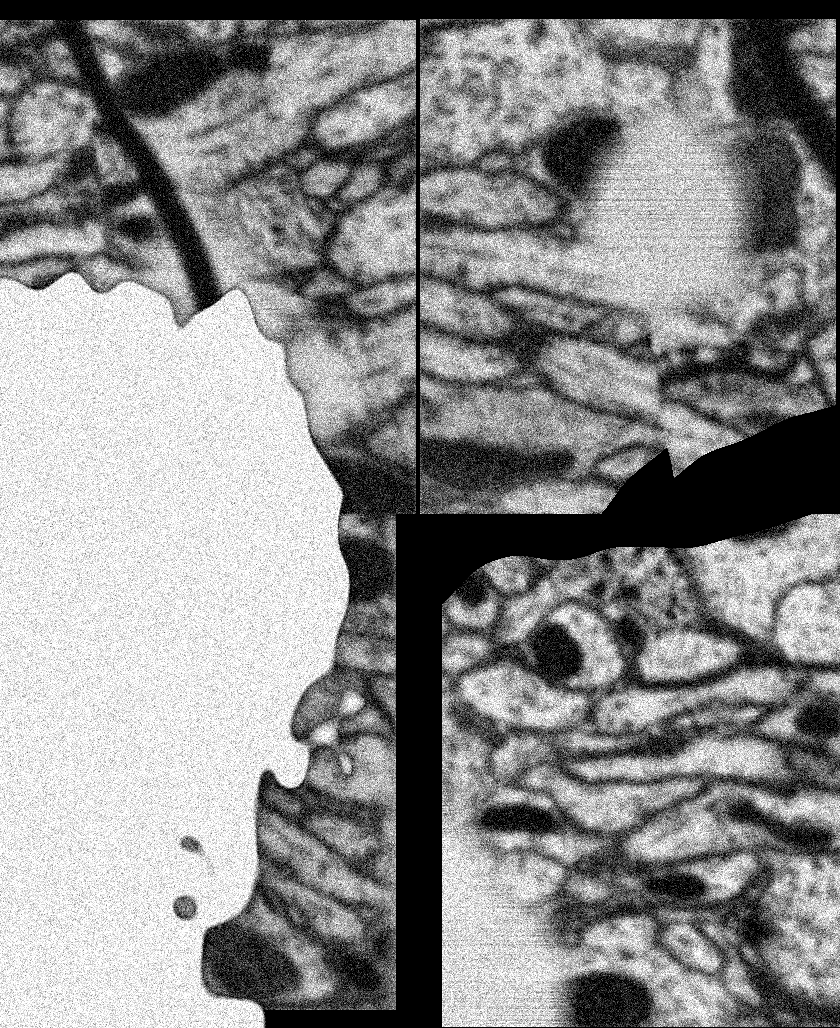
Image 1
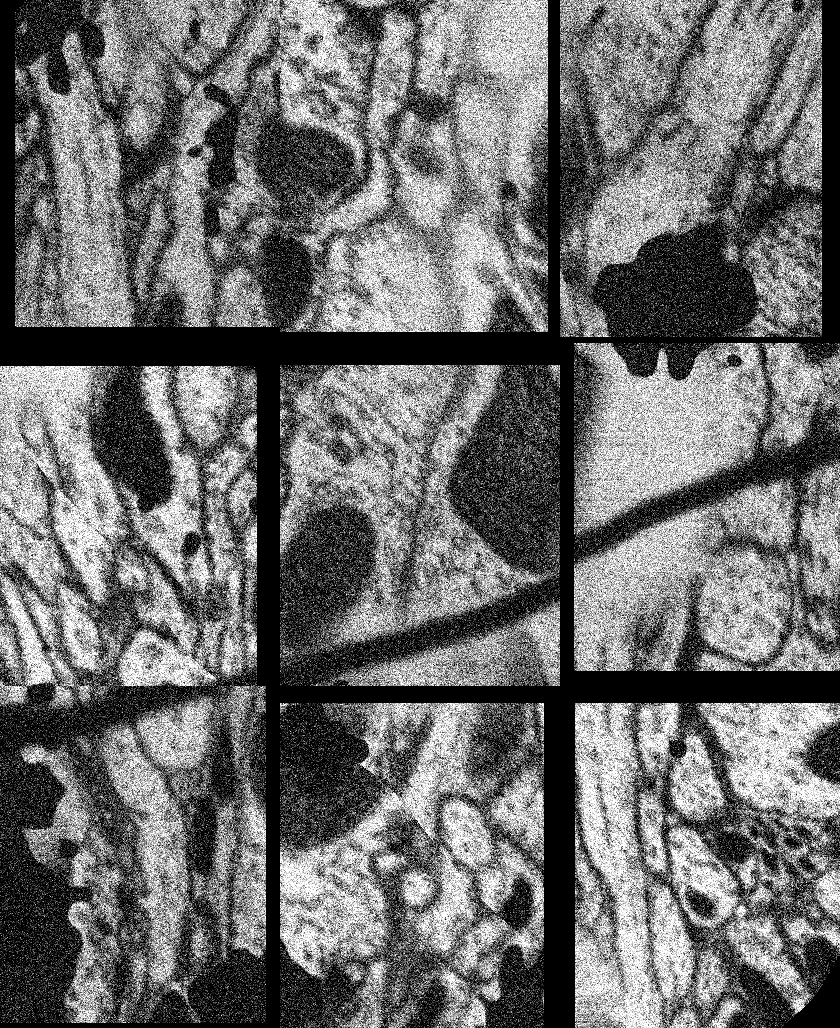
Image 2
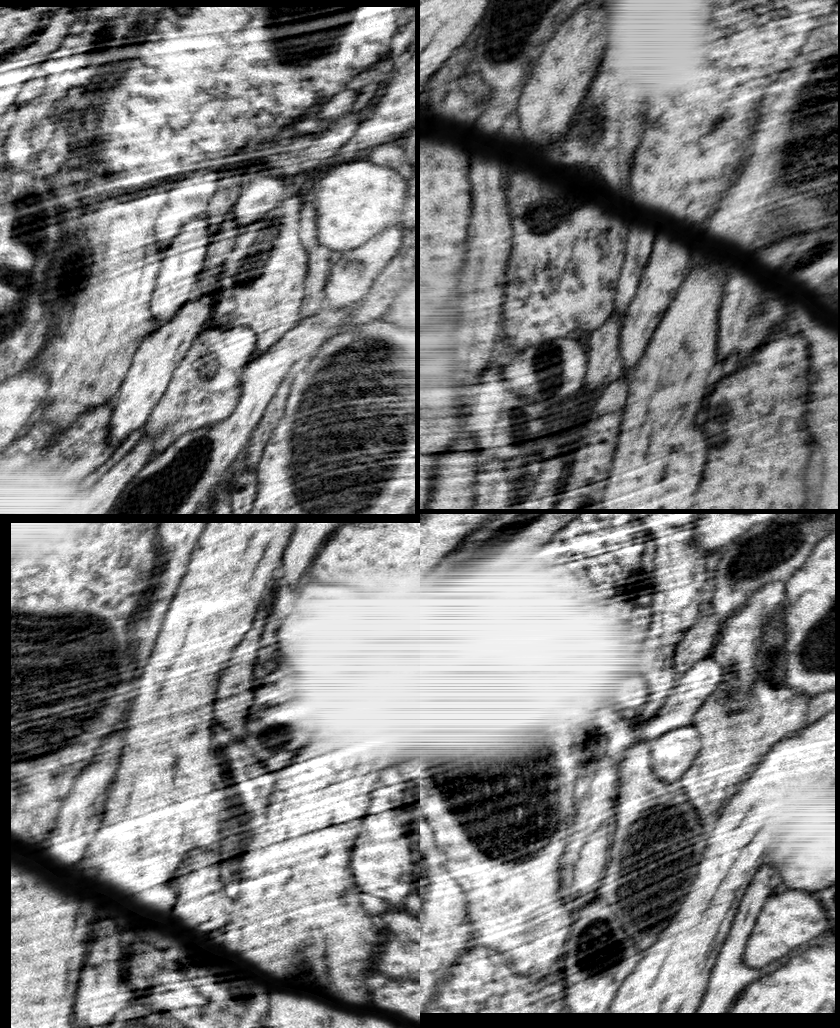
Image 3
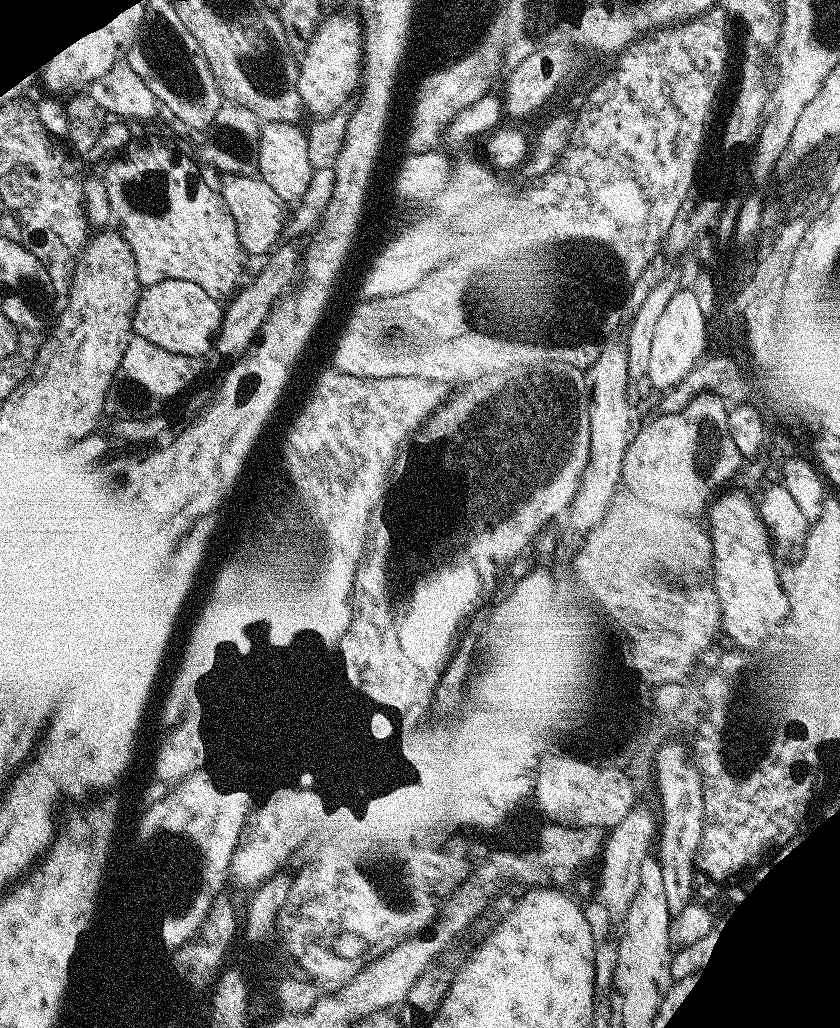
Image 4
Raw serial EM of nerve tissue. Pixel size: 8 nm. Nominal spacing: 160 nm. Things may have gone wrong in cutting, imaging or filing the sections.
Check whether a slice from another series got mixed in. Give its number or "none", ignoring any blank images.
none

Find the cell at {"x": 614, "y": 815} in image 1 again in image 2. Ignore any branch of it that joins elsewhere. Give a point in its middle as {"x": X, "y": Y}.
{"x": 521, "y": 818}

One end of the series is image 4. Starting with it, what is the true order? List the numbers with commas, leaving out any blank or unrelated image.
4, 3, 2, 1

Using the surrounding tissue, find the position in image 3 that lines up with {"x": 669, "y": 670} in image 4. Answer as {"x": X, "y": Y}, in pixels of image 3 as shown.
{"x": 142, "y": 457}

